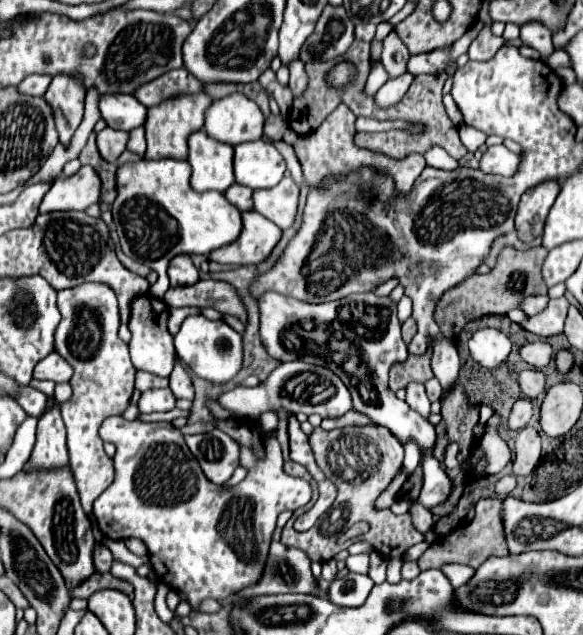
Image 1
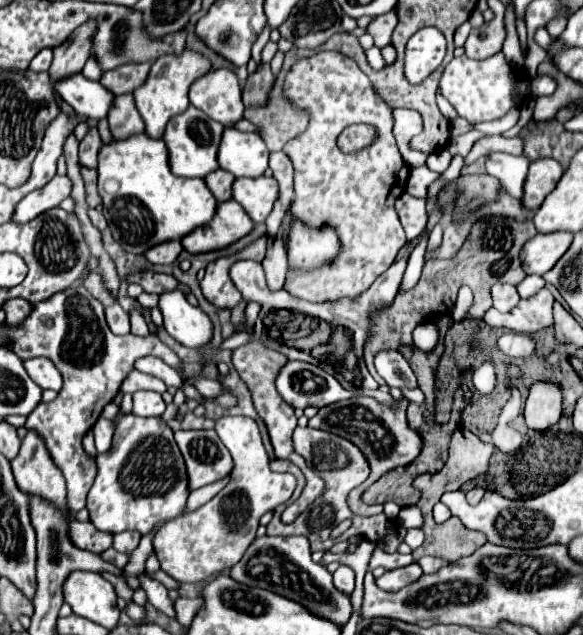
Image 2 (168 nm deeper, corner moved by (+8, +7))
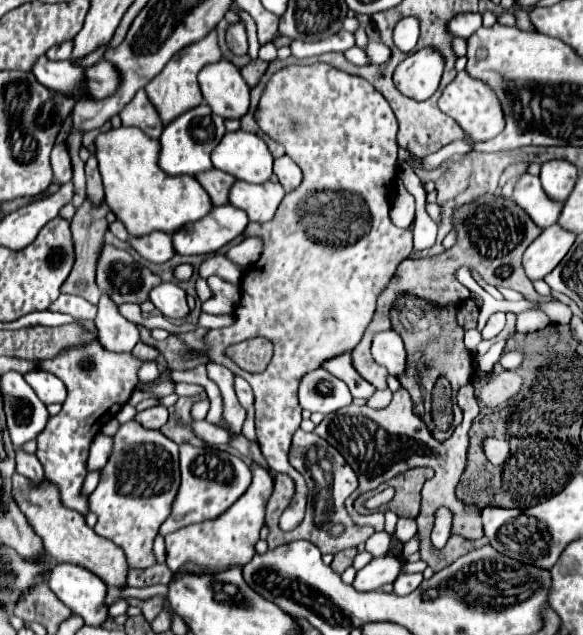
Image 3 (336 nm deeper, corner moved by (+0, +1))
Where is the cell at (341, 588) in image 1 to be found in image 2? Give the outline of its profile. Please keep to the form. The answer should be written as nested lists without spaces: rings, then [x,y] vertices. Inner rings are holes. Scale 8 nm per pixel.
[[[339,566],[337,572],[333,574],[333,584],[339,592],[351,596],[351,592],[355,588],[355,572],[349,566]]]

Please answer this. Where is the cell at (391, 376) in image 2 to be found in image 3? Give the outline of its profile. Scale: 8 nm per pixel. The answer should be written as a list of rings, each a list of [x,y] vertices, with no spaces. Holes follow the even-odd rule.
[[[389,328],[377,332],[373,338],[373,358],[383,364],[391,376],[399,376],[405,370],[405,348],[401,336]]]

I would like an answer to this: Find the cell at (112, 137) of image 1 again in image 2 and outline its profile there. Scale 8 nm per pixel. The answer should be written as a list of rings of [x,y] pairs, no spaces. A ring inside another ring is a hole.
[[[91,128],[87,136],[79,144],[79,164],[87,168],[97,168],[97,158],[99,158],[99,148],[103,146],[99,130]]]

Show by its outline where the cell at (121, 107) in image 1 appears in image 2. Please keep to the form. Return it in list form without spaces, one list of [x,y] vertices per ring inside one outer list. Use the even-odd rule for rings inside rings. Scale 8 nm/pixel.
[[[73,74],[57,84],[61,98],[75,108],[75,112],[87,120],[103,120],[115,102],[115,96],[103,88],[103,84],[83,78],[83,74]]]

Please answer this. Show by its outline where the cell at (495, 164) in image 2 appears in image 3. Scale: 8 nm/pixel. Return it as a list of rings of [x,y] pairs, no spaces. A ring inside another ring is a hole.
[[[523,174],[519,178],[519,182],[515,186],[515,192],[513,192],[513,200],[541,228],[553,226],[557,222],[559,214],[561,214],[561,208],[563,208],[563,202],[551,200],[545,194],[545,190],[541,188],[539,178],[537,176],[531,176],[531,174]]]

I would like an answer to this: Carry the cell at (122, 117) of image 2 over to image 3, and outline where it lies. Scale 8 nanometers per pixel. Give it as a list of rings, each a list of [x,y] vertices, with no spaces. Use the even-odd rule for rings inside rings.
[[[139,90],[139,94],[135,94],[135,98],[121,110],[119,116],[121,116],[123,126],[141,128],[151,138],[159,138],[159,134],[163,130],[163,122],[159,118],[157,110],[153,108],[151,100],[147,98],[145,90]]]

